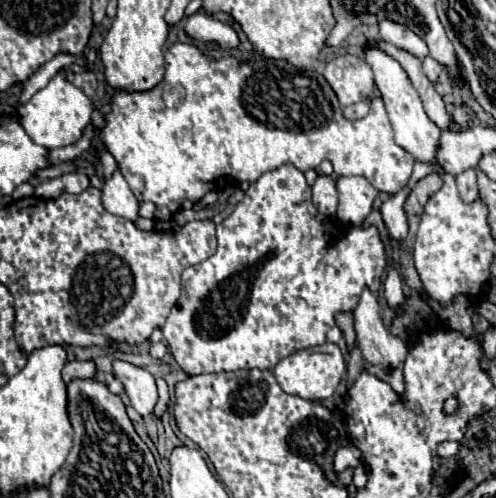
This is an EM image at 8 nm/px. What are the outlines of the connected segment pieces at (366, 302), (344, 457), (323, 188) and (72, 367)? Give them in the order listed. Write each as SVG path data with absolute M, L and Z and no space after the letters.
M369 289L363 291L361 301L359 301L359 305L355 307L353 313L355 313L357 343L359 343L359 347L363 351L363 359L365 359L367 371L371 371L373 375L377 375L381 381L389 383L395 393L403 395L403 389L405 389L405 381L403 381L403 361L405 361L405 357L409 353L407 345L399 337L393 337L385 329L385 325L383 325L383 321L379 317L379 303L377 303L375 295Z
M341 447L335 453L333 467L339 473L339 471L343 471L347 467L359 467L361 463L363 463L363 457L361 457L361 451L357 447Z
M319 175L313 183L313 203L319 213L333 217L337 209L337 185L333 175Z
M69 361L63 367L63 381L73 379L93 379L97 375L97 365L93 361Z

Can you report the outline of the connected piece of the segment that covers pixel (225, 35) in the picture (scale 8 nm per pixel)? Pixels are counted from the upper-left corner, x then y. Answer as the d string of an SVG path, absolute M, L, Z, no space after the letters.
M195 13L187 17L183 29L197 43L215 43L219 49L225 49L225 51L235 49L239 45L237 33L229 25L217 19L211 19L205 13Z

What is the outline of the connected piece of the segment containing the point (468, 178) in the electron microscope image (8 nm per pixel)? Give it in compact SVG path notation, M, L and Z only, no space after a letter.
M467 169L461 175L457 175L457 187L463 201L475 201L479 197L477 191L477 169Z

